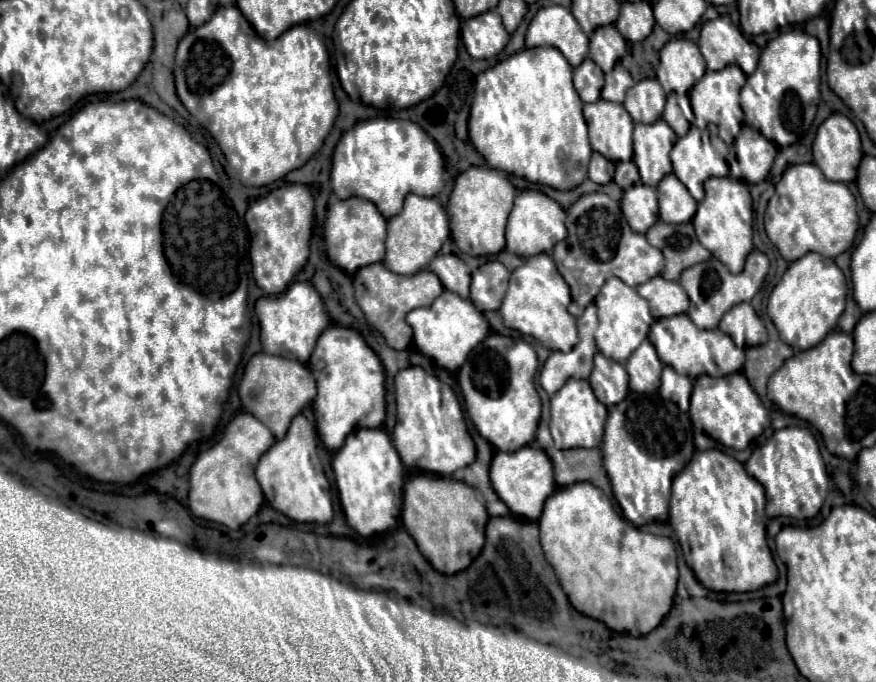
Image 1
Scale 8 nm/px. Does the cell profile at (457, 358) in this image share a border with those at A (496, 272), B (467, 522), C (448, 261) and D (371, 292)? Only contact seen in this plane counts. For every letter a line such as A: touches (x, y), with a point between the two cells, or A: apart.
A: touches (475, 305)
B: apart
C: touches (457, 294)
D: touches (418, 308)

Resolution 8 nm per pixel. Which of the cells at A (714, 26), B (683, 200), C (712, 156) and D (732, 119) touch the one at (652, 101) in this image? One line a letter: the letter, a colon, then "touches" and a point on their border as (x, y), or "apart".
A: apart
B: apart
C: apart
D: apart

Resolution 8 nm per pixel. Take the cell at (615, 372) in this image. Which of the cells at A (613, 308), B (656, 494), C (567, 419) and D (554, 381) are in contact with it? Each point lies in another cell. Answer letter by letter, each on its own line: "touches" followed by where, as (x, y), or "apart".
A: touches (610, 358)
B: touches (619, 401)
C: touches (596, 396)
D: touches (592, 365)

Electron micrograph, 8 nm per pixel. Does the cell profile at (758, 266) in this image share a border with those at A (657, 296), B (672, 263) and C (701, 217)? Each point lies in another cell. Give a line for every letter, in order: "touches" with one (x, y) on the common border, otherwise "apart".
A: touches (685, 293)
B: touches (691, 265)
C: touches (727, 267)

